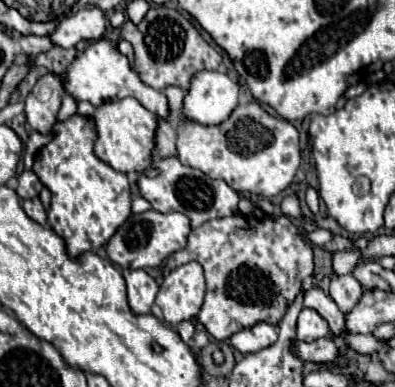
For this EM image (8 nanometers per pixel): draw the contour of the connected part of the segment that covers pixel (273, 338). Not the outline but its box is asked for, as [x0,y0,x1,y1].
[231,322,277,354]

